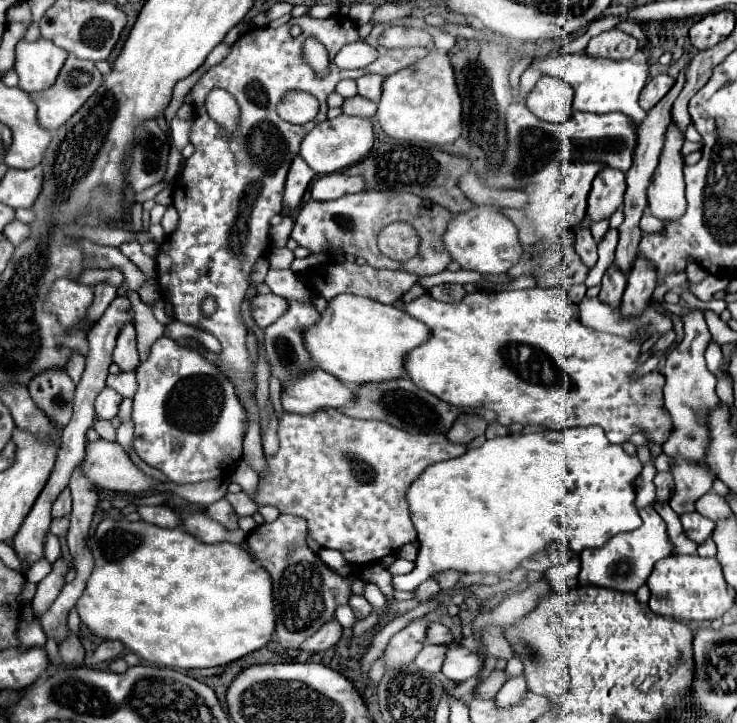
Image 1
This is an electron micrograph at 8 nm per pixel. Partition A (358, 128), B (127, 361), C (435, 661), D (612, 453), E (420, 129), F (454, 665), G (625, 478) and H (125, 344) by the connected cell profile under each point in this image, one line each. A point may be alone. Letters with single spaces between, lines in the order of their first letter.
A
B H
C
D G
E
F

